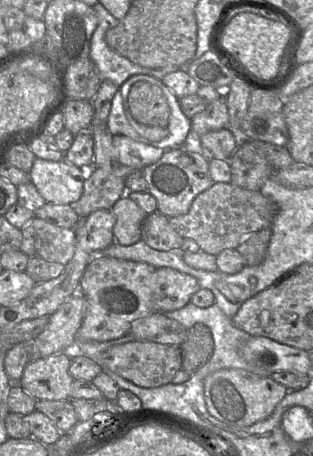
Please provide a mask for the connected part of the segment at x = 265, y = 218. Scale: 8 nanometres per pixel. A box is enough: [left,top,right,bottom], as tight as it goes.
[169,183,277,256]

